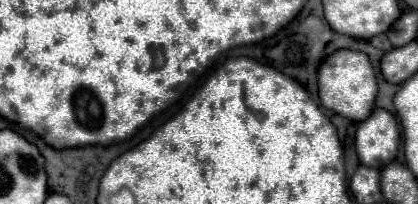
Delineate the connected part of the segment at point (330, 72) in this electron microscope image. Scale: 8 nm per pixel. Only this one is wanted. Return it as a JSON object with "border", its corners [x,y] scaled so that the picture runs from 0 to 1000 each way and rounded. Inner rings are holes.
{"border":[[[813,240],[794,260],[761,348],[761,446],[766,446],[766,495],[780,534],[794,534],[799,554],[852,603],[871,593],[895,534],[895,485],[904,456],[900,368],[880,270],[837,240]]]}

